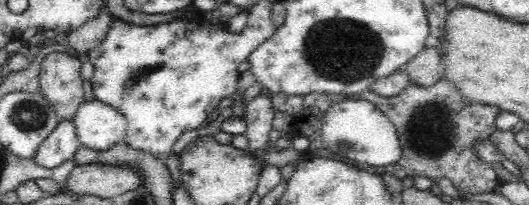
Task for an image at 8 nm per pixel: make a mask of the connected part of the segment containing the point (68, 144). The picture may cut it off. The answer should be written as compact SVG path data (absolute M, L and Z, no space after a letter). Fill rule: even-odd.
M62 120L43 140L34 154L34 161L44 168L56 168L63 162L72 160L75 152L82 146L76 136L72 120Z

